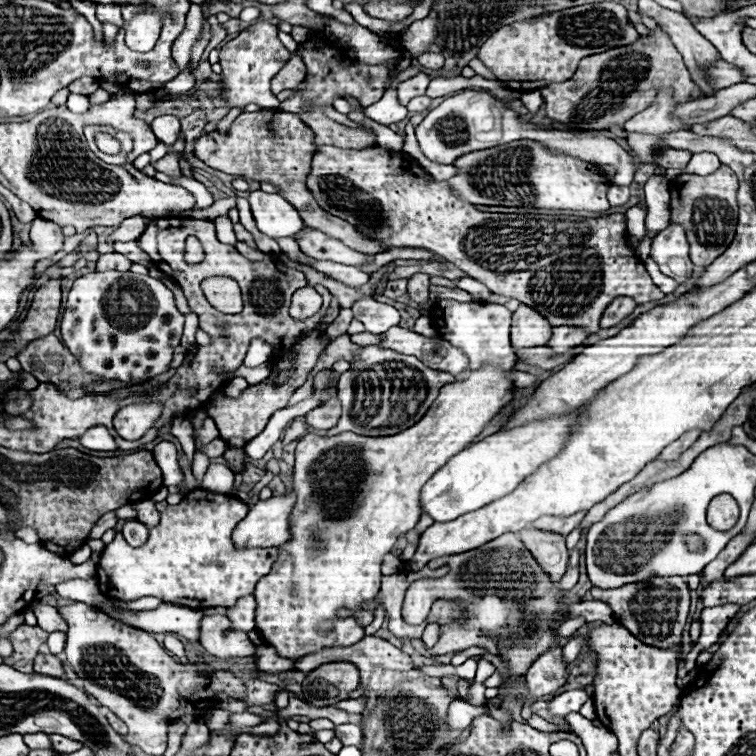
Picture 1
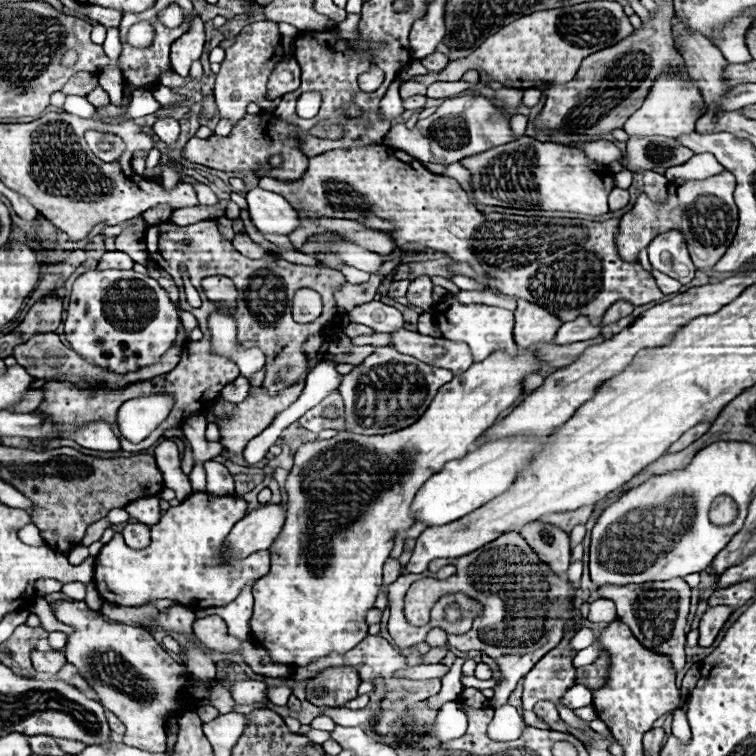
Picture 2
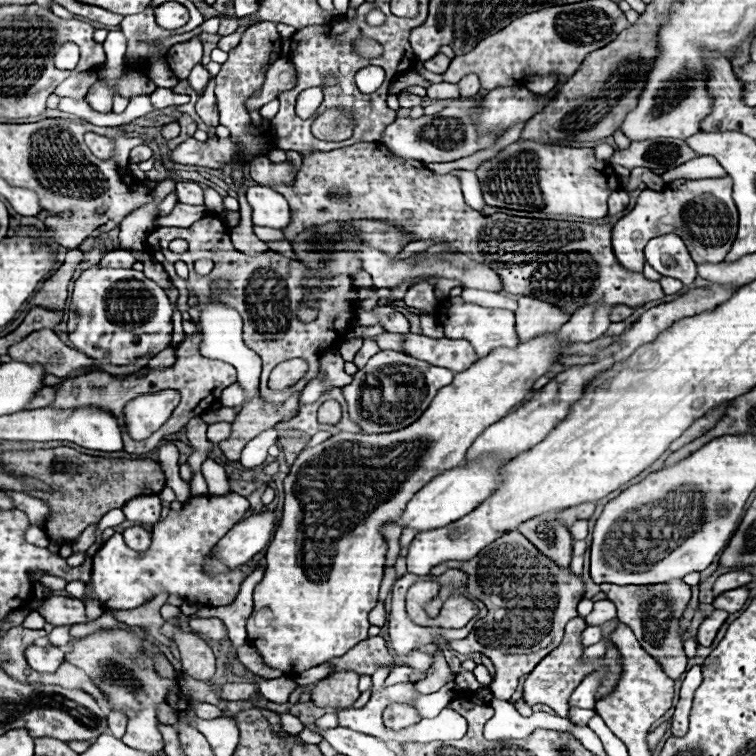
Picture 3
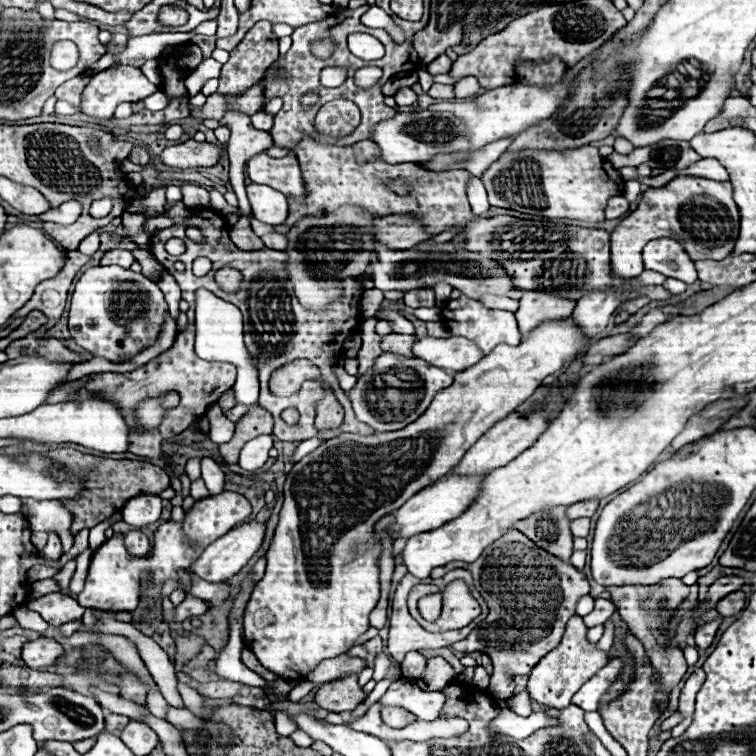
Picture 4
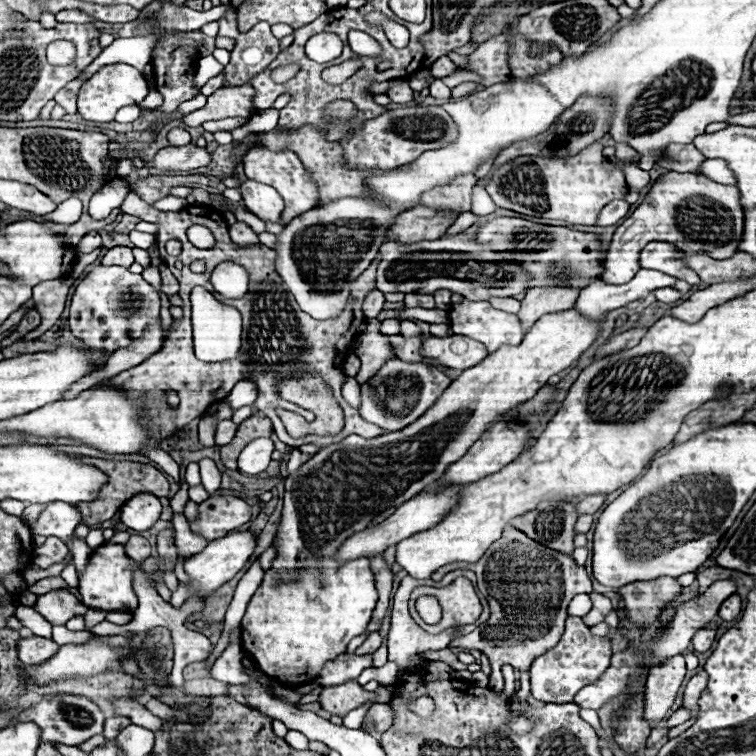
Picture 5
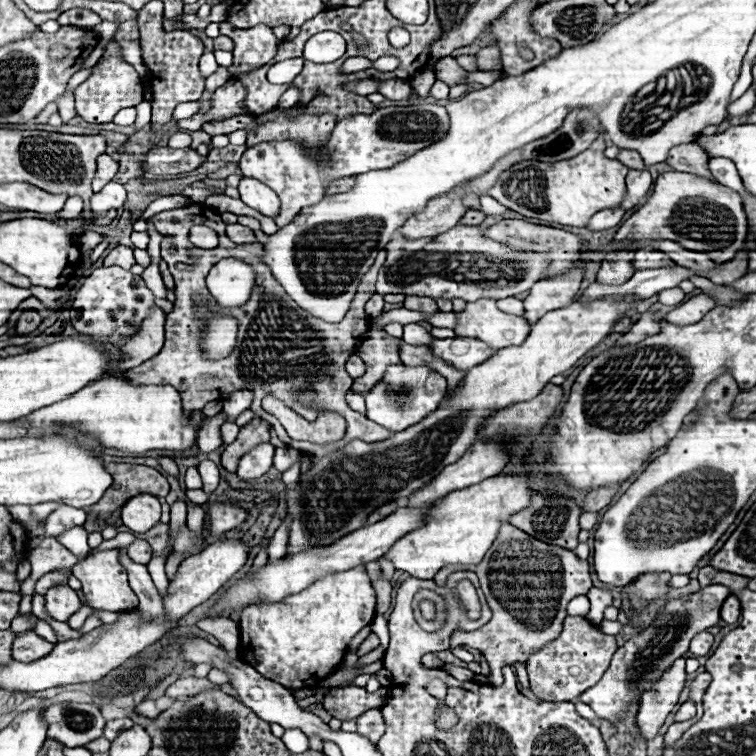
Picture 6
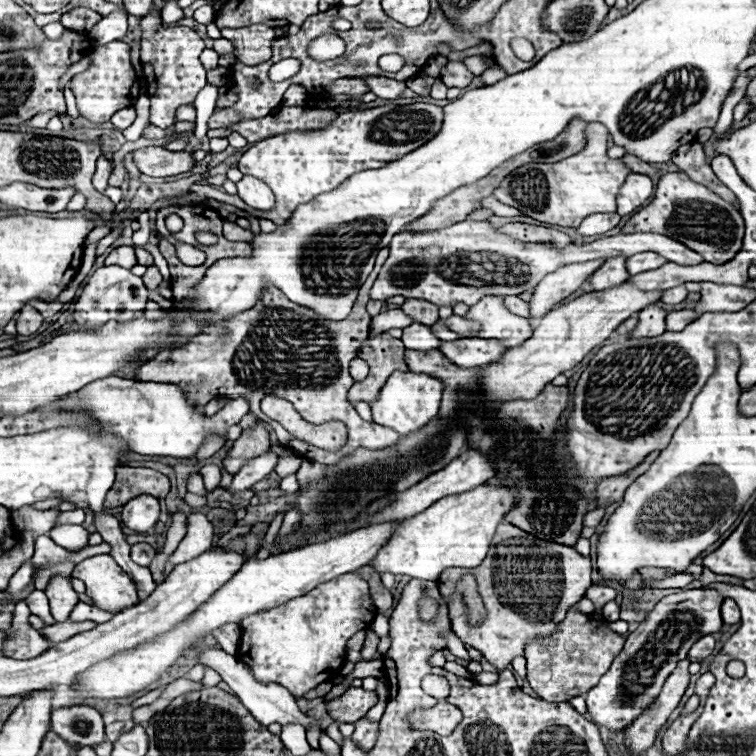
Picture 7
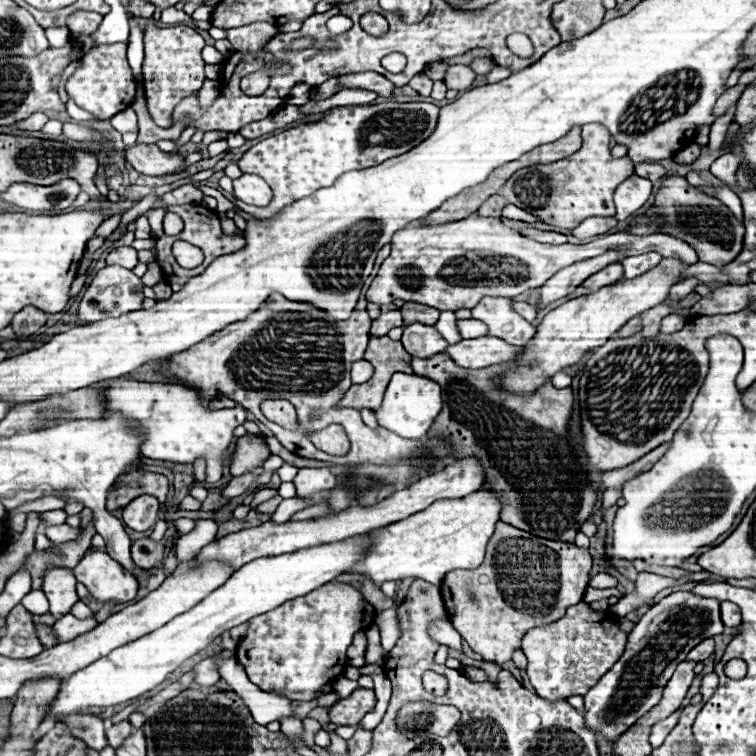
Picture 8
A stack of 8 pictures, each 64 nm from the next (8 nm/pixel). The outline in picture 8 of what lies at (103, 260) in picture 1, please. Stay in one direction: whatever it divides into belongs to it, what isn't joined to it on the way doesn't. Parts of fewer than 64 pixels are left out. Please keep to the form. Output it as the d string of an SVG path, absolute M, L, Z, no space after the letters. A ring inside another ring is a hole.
M122 246L122 248L116 248L116 250L112 250L112 252L108 254L106 264L108 264L108 266L110 266L110 264L118 264L118 266L124 266L124 268L130 268L130 270L132 270L132 268L138 264L138 254L136 254L136 250L130 248L130 246Z

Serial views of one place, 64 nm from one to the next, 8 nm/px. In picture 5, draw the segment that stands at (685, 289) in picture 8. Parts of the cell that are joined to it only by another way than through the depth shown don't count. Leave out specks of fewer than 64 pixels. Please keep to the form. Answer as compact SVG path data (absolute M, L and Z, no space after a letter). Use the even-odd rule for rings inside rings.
M662 288L662 290L656 290L656 292L652 292L654 296L656 296L656 300L660 300L660 302L676 302L682 294L680 292L676 292L674 288Z

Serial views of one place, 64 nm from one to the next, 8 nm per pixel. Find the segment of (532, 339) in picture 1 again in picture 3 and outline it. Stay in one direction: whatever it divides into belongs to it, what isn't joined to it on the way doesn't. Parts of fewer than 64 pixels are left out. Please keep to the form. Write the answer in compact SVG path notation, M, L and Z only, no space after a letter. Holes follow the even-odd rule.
M532 296L518 298L516 310L516 334L520 342L528 342L536 336L556 332L564 322L568 322L568 314L560 308L546 304L542 300L534 300Z

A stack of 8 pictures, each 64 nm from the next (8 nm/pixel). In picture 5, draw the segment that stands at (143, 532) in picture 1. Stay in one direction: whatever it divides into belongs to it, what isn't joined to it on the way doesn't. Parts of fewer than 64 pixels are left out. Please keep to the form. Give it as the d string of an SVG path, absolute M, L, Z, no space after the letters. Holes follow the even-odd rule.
M132 534L130 540L124 544L124 548L126 548L126 554L136 562L142 562L150 556L150 542L138 534Z

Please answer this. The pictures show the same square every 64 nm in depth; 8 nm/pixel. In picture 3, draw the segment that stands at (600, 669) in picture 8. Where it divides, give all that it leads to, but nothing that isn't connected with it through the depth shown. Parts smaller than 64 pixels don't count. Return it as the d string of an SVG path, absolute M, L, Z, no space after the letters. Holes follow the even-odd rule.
M576 616L574 620L570 620L566 624L566 632L564 632L562 644L554 652L550 652L548 656L544 656L538 662L538 666L528 674L528 678L524 682L524 702L528 706L546 704L546 706L554 708L560 718L568 718L568 708L570 708L568 706L568 696L570 696L570 692L574 692L574 688L582 682L582 678L586 674L590 674L592 670L596 670L596 666L598 666L598 660L588 662L588 664L580 662L582 650L584 650L584 646L580 644L580 634L582 634L584 628L586 628L584 618Z

